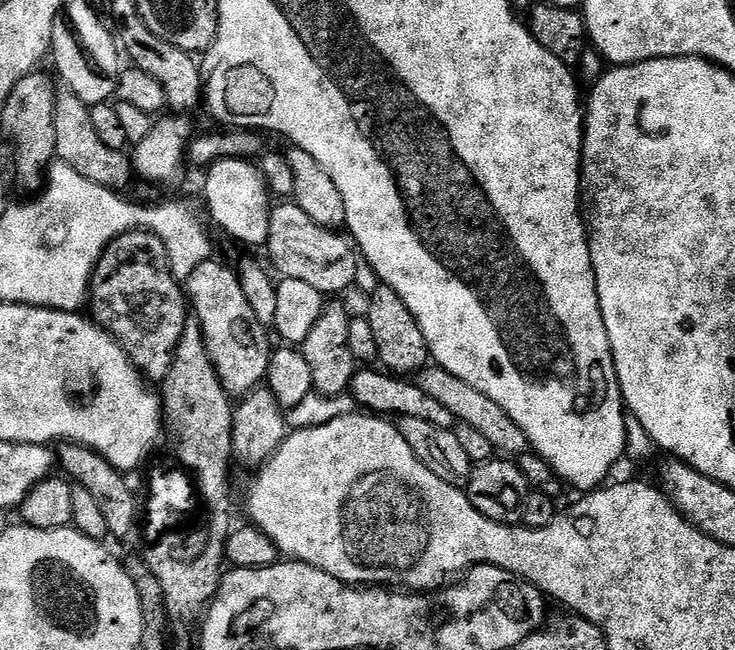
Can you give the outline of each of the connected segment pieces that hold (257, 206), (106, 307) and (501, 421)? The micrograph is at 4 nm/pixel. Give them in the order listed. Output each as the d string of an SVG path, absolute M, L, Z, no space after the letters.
M222 159L207 167L204 200L211 218L236 241L265 247L269 238L272 200L259 169L247 160Z
M122 232L111 240L92 274L91 319L120 344L130 362L149 382L162 382L183 336L186 297L168 268L167 251L152 232Z
M425 366L418 373L418 383L422 390L426 390L426 394L430 394L430 398L434 398L434 402L450 410L453 421L461 420L459 423L463 427L478 430L478 434L482 434L482 438L486 438L486 442L490 442L490 446L497 453L508 458L516 458L519 452L529 451L528 439L522 434L522 430L518 430L516 423L496 402L490 402L490 398L486 398L482 390L474 390L470 382L462 382L462 378L454 378L454 374L450 374L445 368Z

